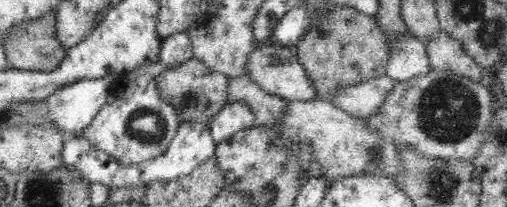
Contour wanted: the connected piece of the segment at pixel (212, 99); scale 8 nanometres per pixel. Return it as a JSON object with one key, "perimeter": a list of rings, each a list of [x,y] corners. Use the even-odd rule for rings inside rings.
{"perimeter":[[[190,58],[180,65],[165,69],[155,79],[159,95],[175,107],[181,124],[203,123],[208,126],[212,123],[212,117],[228,104],[228,81],[227,75],[212,71],[196,58]]]}

